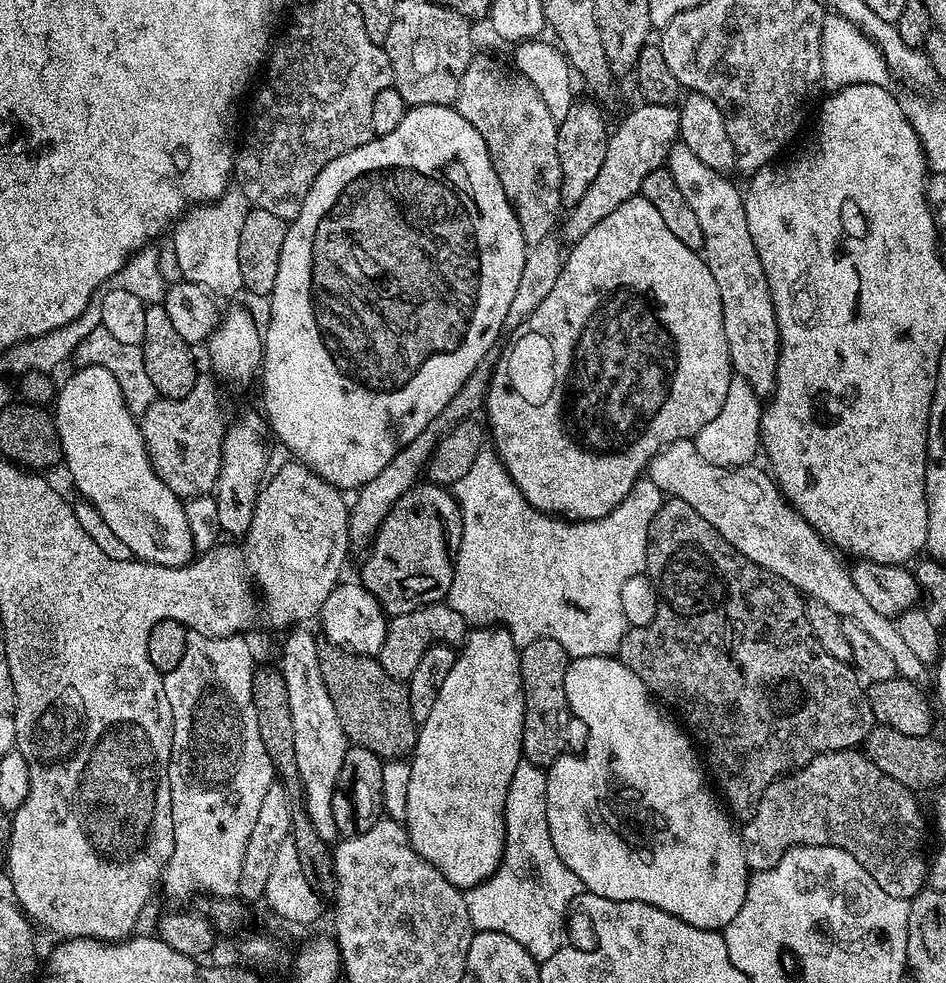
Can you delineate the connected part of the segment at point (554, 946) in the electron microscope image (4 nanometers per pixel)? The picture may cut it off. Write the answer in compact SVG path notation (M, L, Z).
M521 762L518 770L514 770L514 778L510 778L510 790L504 807L504 860L498 866L495 874L484 881L482 890L469 888L464 892L466 910L470 914L470 922L476 932L506 934L510 938L514 938L514 942L526 946L526 950L537 962L549 960L558 951L562 943L560 935L564 932L564 919L567 918L568 912L570 916L570 909L573 907L576 897L585 891L585 886L578 878L578 874L574 874L568 869L566 862L562 862L562 858L558 858L558 850L552 848L549 852L542 854L541 860L534 860L538 856L532 854L532 852L536 852L536 848L532 848L532 846L540 844L540 842L536 842L536 838L540 836L542 830L548 828L546 822L547 785L548 773L545 769Z

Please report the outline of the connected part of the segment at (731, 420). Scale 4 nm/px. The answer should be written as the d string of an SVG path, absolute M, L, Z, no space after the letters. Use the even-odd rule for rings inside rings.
M733 375L730 382L730 390L726 390L726 402L722 402L722 410L718 415L694 437L694 443L698 454L706 458L719 468L738 468L748 466L761 451L760 442L760 414L762 411L762 400L754 394L750 382L746 382L738 375Z

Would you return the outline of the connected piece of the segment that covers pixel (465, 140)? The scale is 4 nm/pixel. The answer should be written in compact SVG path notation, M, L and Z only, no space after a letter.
M417 104L409 107L406 118L402 118L401 124L395 130L390 130L390 134L376 136L370 142L334 158L324 167L322 174L318 174L318 178L314 178L314 186L310 186L310 194L306 194L306 202L302 202L300 213L288 224L288 233L282 242L282 262L278 262L278 278L274 281L274 290L270 297L272 305L268 308L268 329L265 327L262 332L264 341L264 363L262 365L264 408L262 407L262 412L268 421L271 435L275 439L277 436L296 455L293 457L299 463L305 464L311 472L317 472L323 480L330 482L335 488L359 490L364 487L366 482L370 482L370 478L378 478L378 474L382 474L382 470L386 470L390 458L394 458L396 452L405 448L414 438L418 438L418 434L422 434L422 430L426 430L426 426L430 426L432 419L448 405L450 398L454 398L454 394L458 394L458 390L462 390L466 378L470 378L470 374L474 374L474 370L489 355L488 351L495 346L500 332L505 331L506 314L510 310L510 301L514 299L514 290L518 290L518 278L522 275L525 251L522 226L518 226L516 212L506 198L506 190L502 190L502 182L498 182L498 174L494 170L490 150L486 150L486 142L482 142L482 134L478 134L478 130L474 130L474 126L470 126L470 122L466 122L466 118L462 118L462 114L458 114L455 107L446 104Z

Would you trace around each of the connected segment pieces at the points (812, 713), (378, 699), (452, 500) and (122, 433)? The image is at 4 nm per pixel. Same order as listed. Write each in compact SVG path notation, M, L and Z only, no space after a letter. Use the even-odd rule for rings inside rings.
M671 498L665 499L664 505L658 510L648 531L646 575L659 597L657 614L644 627L629 627L620 643L618 659L627 668L634 670L634 674L638 674L638 678L642 678L642 682L648 687L649 692L659 697L665 705L668 703L673 708L671 711L679 717L693 741L702 749L703 759L710 772L710 767L712 767L712 772L716 775L717 785L715 784L715 787L718 792L718 787L720 787L719 795L722 797L727 811L737 821L747 822L758 810L758 802L762 802L762 794L772 785L773 780L799 768L802 764L809 764L819 753L843 752L863 745L873 728L877 727L877 722L861 677L845 661L834 658L834 654L826 654L826 650L822 650L822 642L818 642L818 638L814 638L814 634L810 630L805 597L794 586L790 586L790 582L778 578L770 570L759 568L741 552L737 556L684 556L684 550L688 546L692 548L694 544L700 542L706 525L708 525L706 518L702 518L702 514L695 512L686 502Z
M324 646L320 649L318 670L326 682L326 694L338 710L342 730L355 747L372 750L383 761L407 757L416 746L418 722L410 714L407 687L382 670L379 659L357 656L343 648Z
M431 482L417 483L386 514L382 526L372 537L367 549L368 561L360 568L359 583L371 592L372 597L383 607L389 617L410 614L422 606L441 603L453 585L454 558L462 538L462 518L456 498L447 487Z
M85 364L77 369L65 384L59 385L54 401L54 419L63 467L68 467L68 476L73 486L81 492L80 496L97 508L106 525L130 548L135 559L143 560L145 564L181 568L194 556L190 522L186 522L184 513L185 501L175 496L166 482L158 478L148 457L137 417L126 406L126 398L122 398L118 378L114 378L110 370L93 364Z

